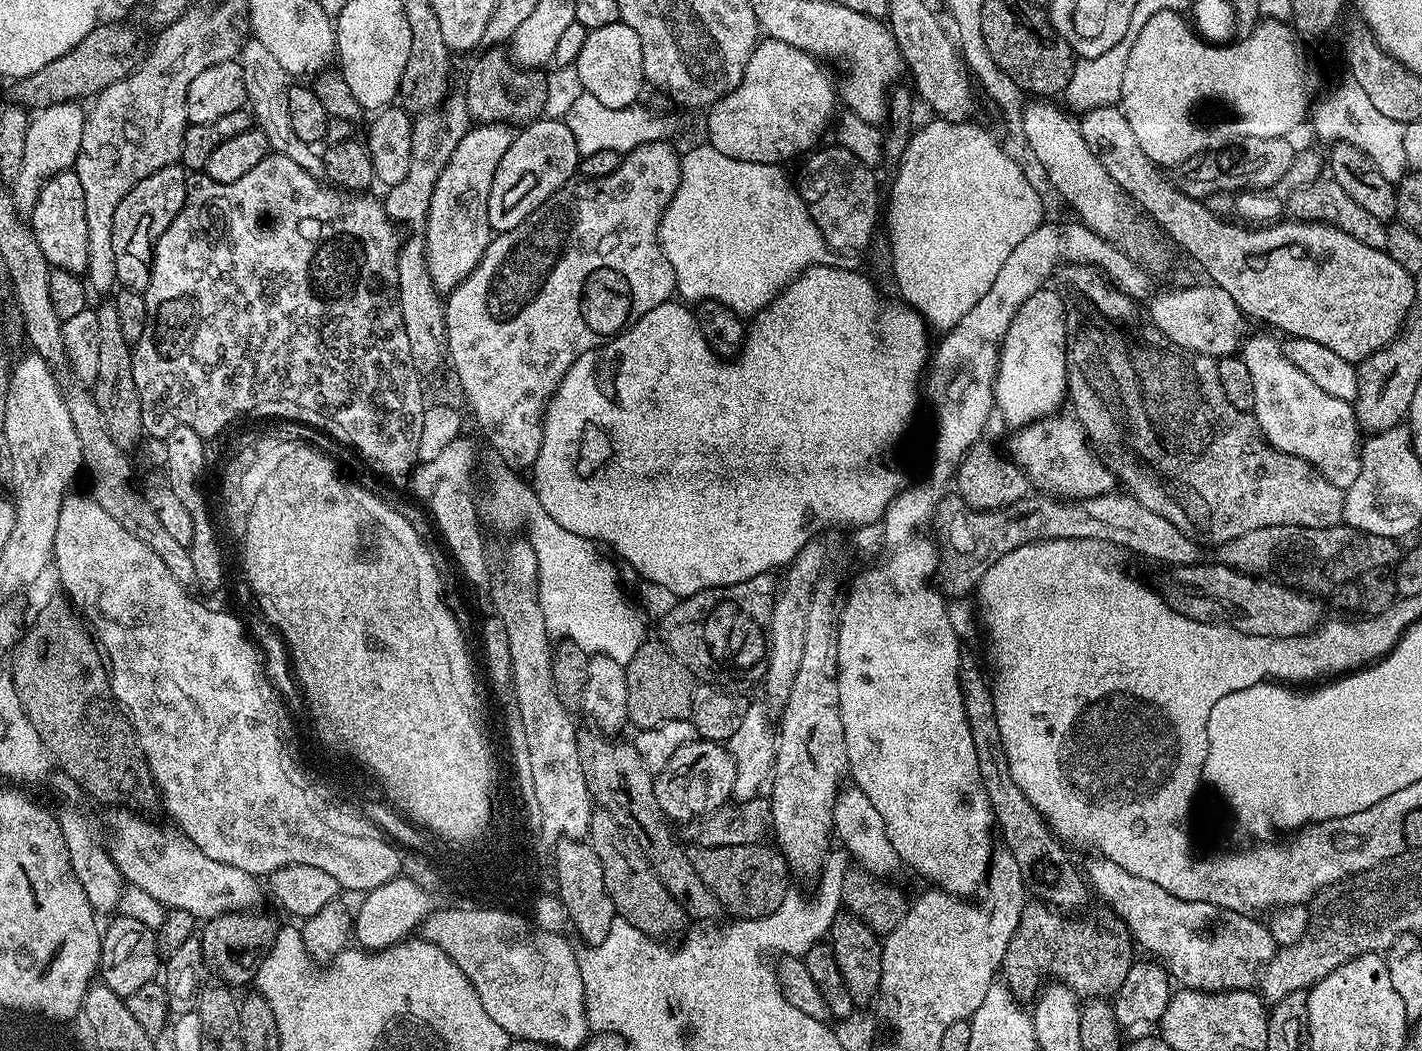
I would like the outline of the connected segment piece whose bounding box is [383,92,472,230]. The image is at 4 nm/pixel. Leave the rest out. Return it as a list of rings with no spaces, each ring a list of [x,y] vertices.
[[[451,93],[439,107],[421,113],[413,119],[411,136],[411,158],[406,177],[402,182],[387,189],[388,196],[383,197],[384,209],[390,219],[397,225],[409,224],[416,230],[423,229],[428,218],[428,207],[434,194],[438,174],[454,154],[455,147],[472,127],[469,108],[466,106],[463,93]]]

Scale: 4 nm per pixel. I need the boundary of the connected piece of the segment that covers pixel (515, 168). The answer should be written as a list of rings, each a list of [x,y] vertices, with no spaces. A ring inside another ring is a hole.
[[[541,118],[523,125],[513,135],[510,150],[502,154],[488,199],[488,221],[493,233],[499,234],[518,226],[538,206],[542,206],[560,187],[577,175],[580,151],[564,120]]]

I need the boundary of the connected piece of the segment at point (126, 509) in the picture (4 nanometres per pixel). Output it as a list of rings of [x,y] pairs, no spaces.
[[[75,386],[65,395],[67,410],[71,421],[74,422],[75,432],[78,434],[80,457],[86,470],[90,472],[92,480],[91,497],[104,508],[105,512],[118,520],[122,526],[129,529],[135,537],[145,541],[154,550],[171,573],[174,573],[182,582],[190,580],[193,575],[193,560],[191,551],[184,545],[175,541],[160,519],[154,512],[154,508],[145,500],[144,496],[132,488],[128,478],[132,474],[132,468],[127,453],[120,449],[110,438],[109,432],[104,428],[104,420],[97,408],[95,397],[85,387]]]

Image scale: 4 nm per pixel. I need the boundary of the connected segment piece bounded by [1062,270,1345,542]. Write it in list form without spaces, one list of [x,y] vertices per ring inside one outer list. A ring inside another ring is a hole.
[[[1080,270],[1073,278],[1072,284],[1062,288],[1064,307],[1068,318],[1068,357],[1066,358],[1066,374],[1068,375],[1068,400],[1071,411],[1084,428],[1088,436],[1088,443],[1102,457],[1105,464],[1116,473],[1117,477],[1125,484],[1127,491],[1150,510],[1162,514],[1171,524],[1193,537],[1205,536],[1208,540],[1223,542],[1233,540],[1242,534],[1250,534],[1250,530],[1258,530],[1262,526],[1310,526],[1311,528],[1329,528],[1341,523],[1344,519],[1344,493],[1345,489],[1334,486],[1324,477],[1313,464],[1298,458],[1294,454],[1279,452],[1261,437],[1260,429],[1256,427],[1256,418],[1251,411],[1243,412],[1230,406],[1229,399],[1222,392],[1222,383],[1219,381],[1219,366],[1217,361],[1210,356],[1202,356],[1197,352],[1186,350],[1165,336],[1154,334],[1151,327],[1145,326],[1140,336],[1136,332],[1120,332],[1120,324],[1108,316],[1099,316],[1092,312],[1092,300],[1116,300],[1112,308],[1120,312],[1130,303],[1129,297],[1122,294],[1099,271]]]

